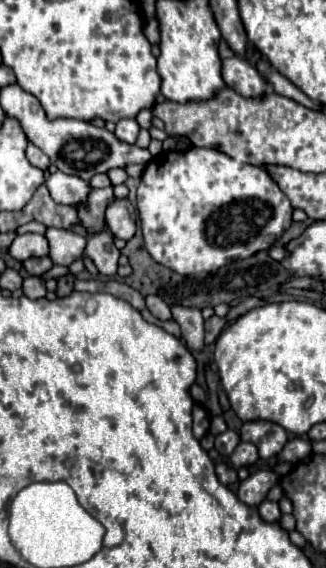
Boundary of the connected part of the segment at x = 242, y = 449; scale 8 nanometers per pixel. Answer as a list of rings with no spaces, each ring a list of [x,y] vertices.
[[[240,442],[236,446],[236,450],[230,456],[230,462],[234,468],[242,468],[242,466],[252,466],[258,460],[258,450],[254,444],[250,442]]]

